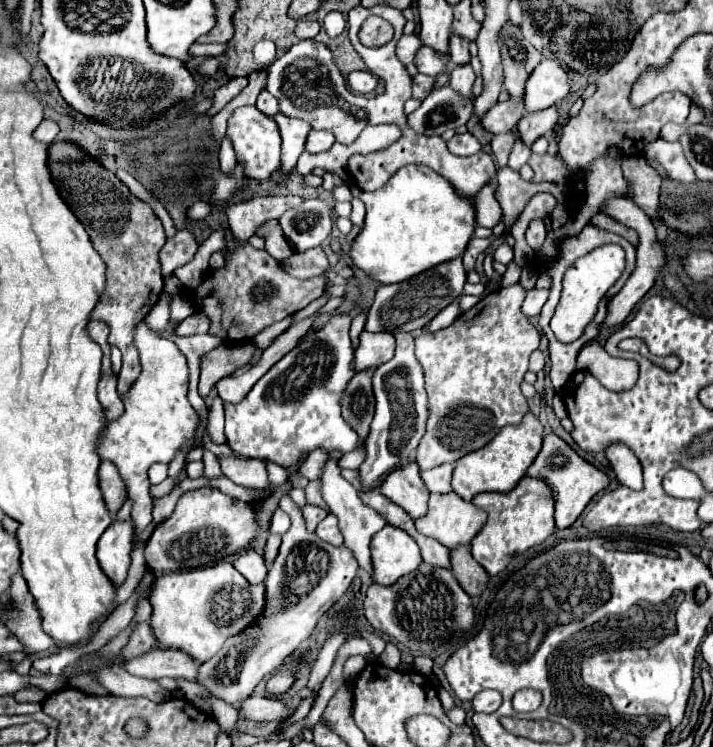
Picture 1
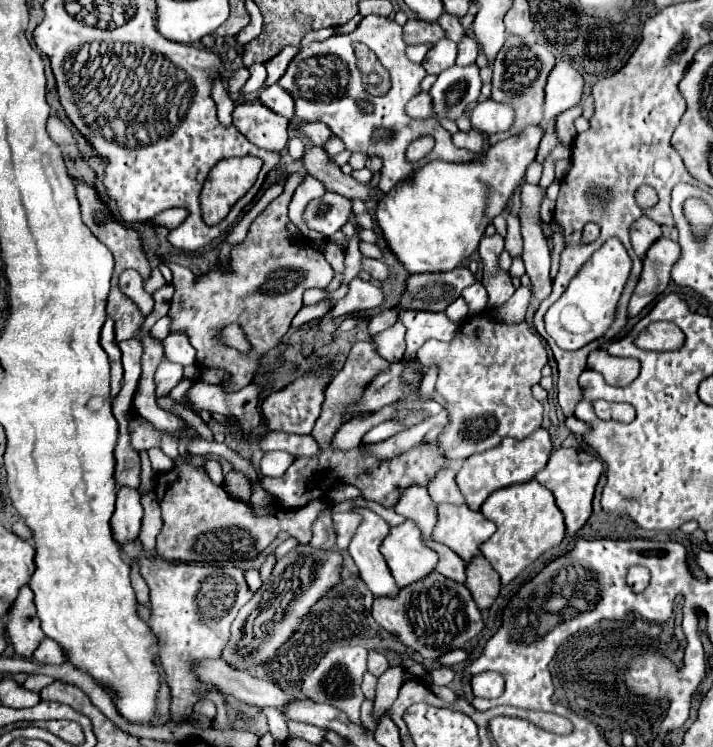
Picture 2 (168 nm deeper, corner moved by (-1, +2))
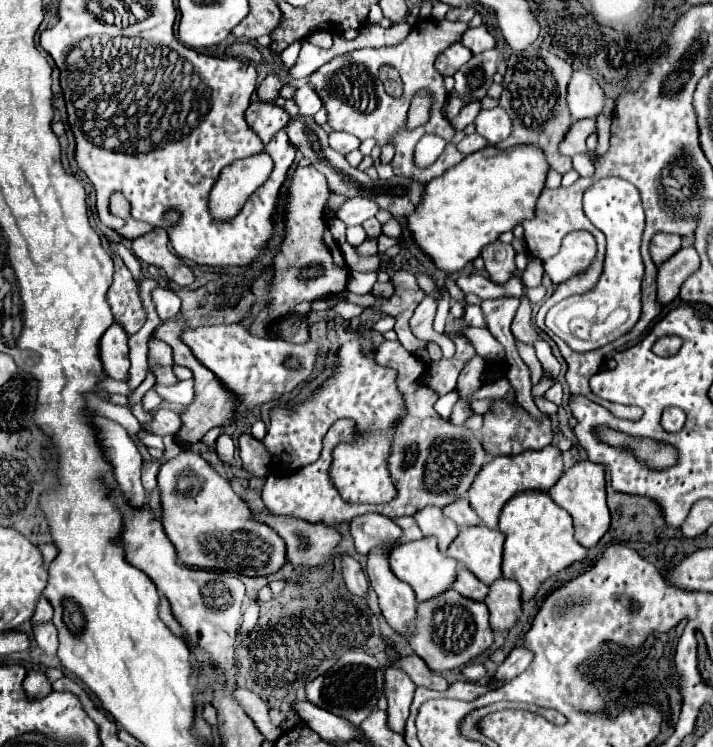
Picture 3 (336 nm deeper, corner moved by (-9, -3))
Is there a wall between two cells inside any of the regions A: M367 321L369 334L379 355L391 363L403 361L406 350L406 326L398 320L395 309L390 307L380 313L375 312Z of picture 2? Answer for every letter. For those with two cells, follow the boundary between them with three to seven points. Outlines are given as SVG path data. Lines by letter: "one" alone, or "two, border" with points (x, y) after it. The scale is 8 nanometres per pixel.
A: two, border (397, 318), (389, 327), (376, 333), (371, 338)

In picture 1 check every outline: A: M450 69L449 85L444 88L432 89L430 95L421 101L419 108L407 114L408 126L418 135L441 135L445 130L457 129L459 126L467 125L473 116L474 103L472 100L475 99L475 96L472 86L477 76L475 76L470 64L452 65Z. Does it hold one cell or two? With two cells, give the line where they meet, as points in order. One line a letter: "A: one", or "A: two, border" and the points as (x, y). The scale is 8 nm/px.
A: two, border (448, 85), (462, 97), (471, 100)

